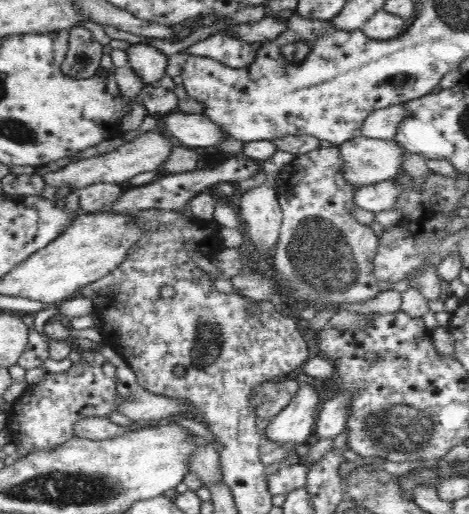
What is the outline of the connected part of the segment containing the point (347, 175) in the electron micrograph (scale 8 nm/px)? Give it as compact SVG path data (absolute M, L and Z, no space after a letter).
M359 135L339 145L343 176L352 185L368 185L393 179L402 170L405 149L395 140Z

